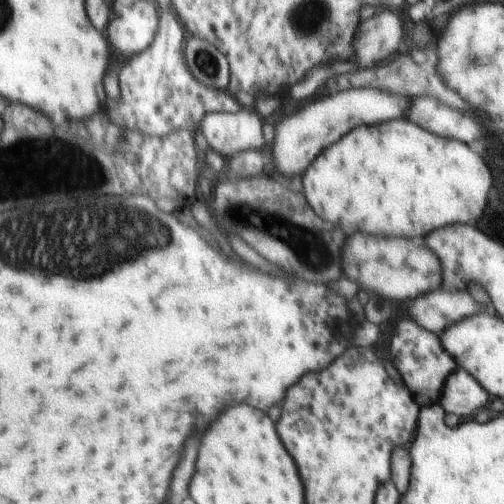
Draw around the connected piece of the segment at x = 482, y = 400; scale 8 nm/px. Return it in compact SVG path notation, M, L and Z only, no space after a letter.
M456 369L443 382L438 406L445 413L453 413L461 420L472 417L479 405L487 406L491 400L485 391L479 390L475 382L463 370Z

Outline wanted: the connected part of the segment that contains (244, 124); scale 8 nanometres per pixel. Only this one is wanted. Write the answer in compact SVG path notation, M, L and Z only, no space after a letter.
M253 108L236 112L209 112L202 122L202 133L208 145L224 160L236 153L260 149L265 144L263 118Z

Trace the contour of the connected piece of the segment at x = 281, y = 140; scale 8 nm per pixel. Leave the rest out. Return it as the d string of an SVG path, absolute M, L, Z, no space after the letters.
M349 90L329 98L319 98L305 106L303 110L295 112L293 118L280 120L276 125L276 137L273 143L272 156L274 157L274 170L279 176L293 179L294 176L304 176L311 164L341 136L351 132L353 128L377 124L393 118L401 118L407 108L405 98L389 96L377 90Z

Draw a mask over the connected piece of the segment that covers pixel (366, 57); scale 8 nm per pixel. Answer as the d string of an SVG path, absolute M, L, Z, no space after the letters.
M381 10L369 20L363 20L363 30L359 30L359 58L355 62L365 68L387 58L397 50L401 34L401 20L391 10Z

